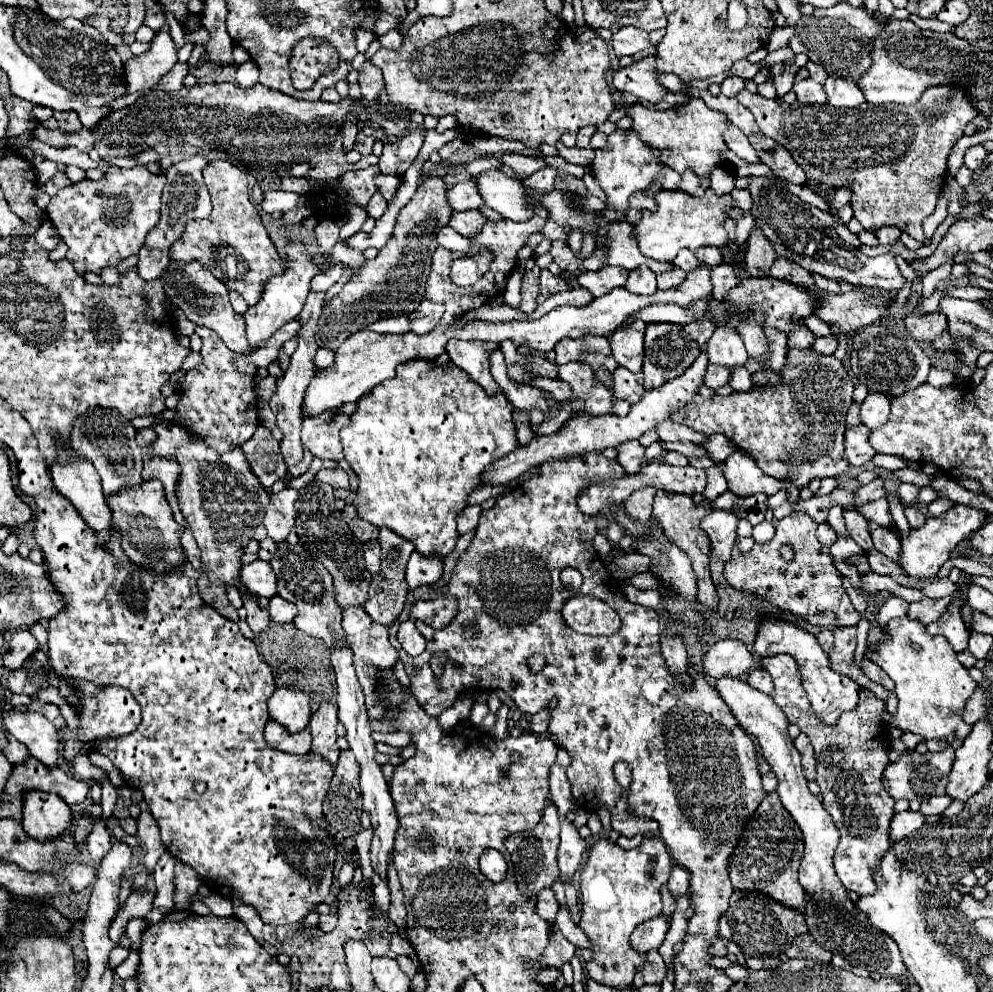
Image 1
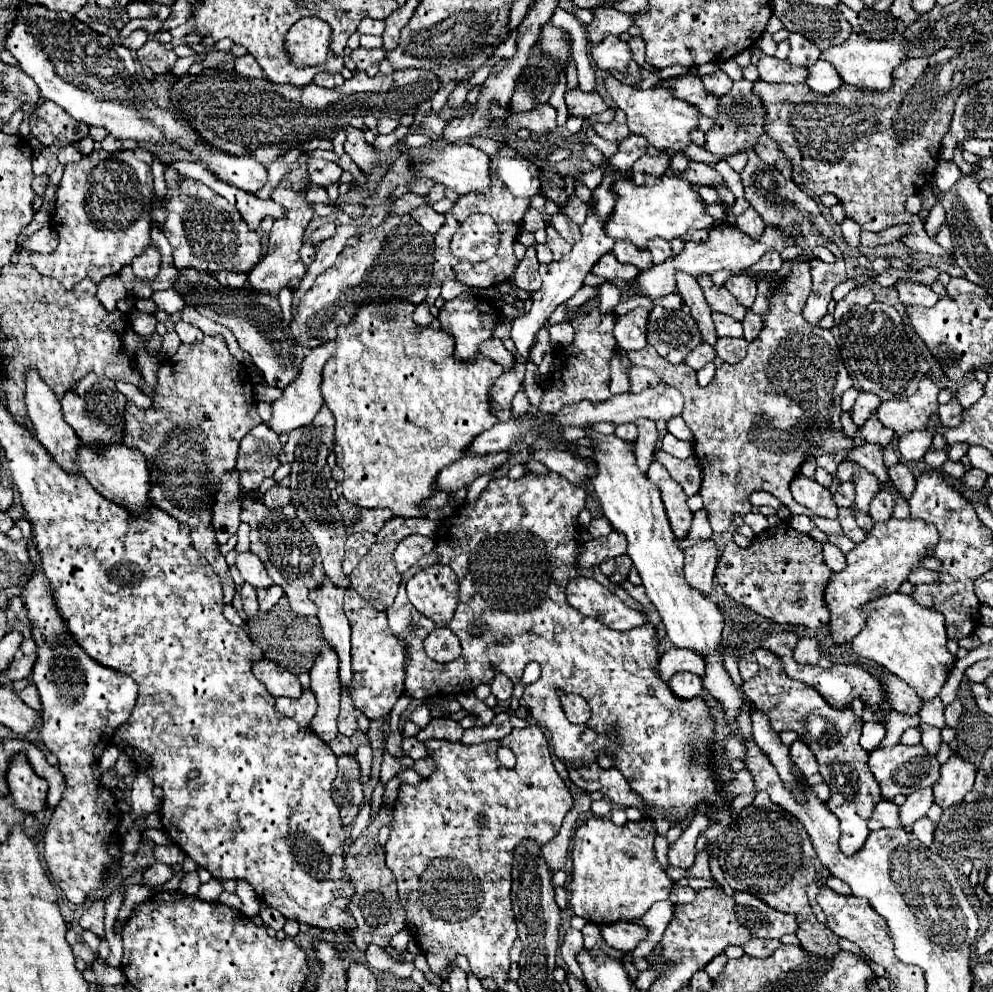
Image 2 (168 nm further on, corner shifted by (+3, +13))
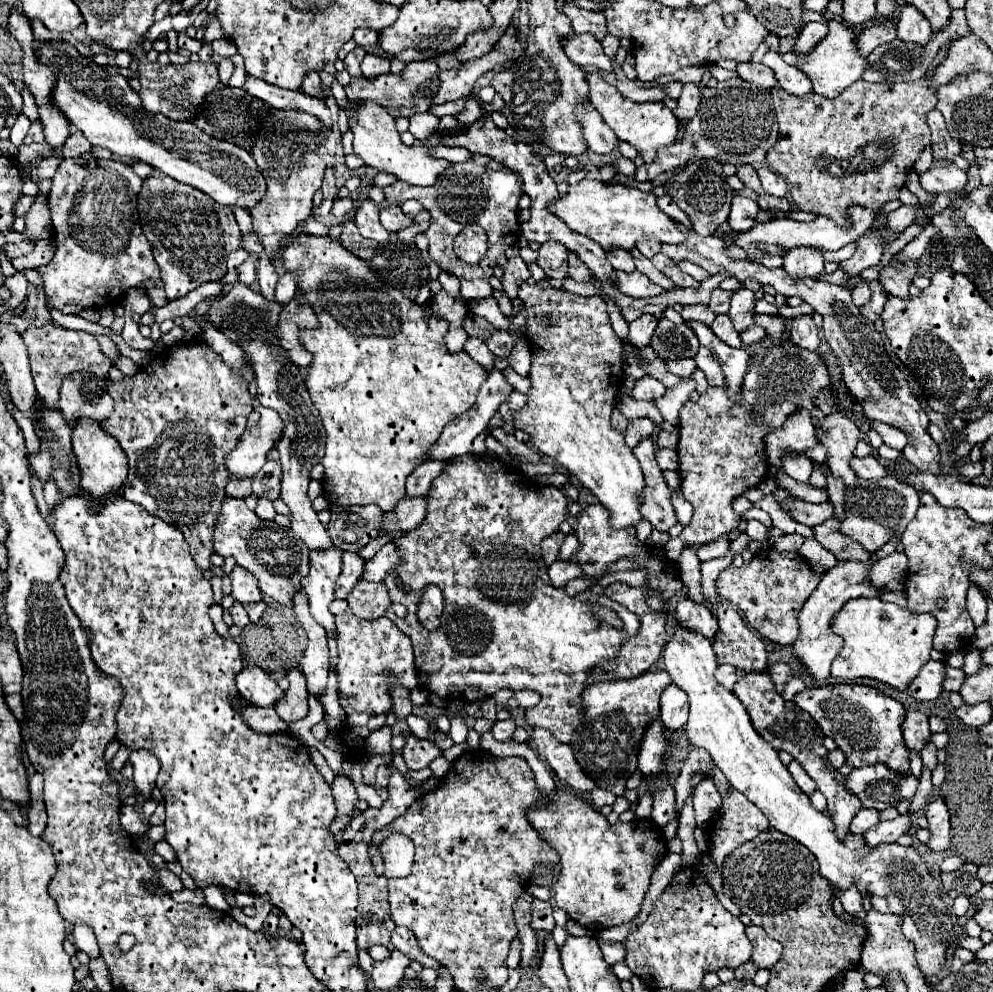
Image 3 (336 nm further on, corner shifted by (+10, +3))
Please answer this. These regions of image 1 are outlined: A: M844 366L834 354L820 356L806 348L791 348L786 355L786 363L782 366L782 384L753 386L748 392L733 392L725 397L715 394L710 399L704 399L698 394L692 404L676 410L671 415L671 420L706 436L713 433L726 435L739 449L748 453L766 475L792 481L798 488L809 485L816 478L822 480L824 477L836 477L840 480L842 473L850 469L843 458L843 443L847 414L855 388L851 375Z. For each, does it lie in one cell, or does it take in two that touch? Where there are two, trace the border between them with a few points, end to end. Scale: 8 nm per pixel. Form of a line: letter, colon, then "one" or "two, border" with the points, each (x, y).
A: one

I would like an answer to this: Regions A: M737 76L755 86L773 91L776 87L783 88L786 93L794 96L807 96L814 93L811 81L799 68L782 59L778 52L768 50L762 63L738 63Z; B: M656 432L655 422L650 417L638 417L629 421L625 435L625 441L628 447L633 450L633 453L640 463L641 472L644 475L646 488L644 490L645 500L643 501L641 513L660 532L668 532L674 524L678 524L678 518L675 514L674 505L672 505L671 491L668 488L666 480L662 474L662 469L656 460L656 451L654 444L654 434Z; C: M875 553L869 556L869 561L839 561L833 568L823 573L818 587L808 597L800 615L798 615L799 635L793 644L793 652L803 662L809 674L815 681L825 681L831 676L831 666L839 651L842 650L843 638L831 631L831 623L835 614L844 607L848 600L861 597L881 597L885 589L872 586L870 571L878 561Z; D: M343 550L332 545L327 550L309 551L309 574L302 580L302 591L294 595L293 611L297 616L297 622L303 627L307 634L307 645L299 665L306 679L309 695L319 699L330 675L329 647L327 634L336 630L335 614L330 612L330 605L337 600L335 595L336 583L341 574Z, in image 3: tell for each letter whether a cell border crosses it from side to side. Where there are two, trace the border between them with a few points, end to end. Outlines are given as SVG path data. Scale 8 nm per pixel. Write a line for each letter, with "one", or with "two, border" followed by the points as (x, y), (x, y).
A: two, border (762, 63), (773, 72), (778, 86)
B: two, border (653, 437), (644, 437), (633, 451)
C: one
D: two, border (302, 590), (312, 617), (327, 633)

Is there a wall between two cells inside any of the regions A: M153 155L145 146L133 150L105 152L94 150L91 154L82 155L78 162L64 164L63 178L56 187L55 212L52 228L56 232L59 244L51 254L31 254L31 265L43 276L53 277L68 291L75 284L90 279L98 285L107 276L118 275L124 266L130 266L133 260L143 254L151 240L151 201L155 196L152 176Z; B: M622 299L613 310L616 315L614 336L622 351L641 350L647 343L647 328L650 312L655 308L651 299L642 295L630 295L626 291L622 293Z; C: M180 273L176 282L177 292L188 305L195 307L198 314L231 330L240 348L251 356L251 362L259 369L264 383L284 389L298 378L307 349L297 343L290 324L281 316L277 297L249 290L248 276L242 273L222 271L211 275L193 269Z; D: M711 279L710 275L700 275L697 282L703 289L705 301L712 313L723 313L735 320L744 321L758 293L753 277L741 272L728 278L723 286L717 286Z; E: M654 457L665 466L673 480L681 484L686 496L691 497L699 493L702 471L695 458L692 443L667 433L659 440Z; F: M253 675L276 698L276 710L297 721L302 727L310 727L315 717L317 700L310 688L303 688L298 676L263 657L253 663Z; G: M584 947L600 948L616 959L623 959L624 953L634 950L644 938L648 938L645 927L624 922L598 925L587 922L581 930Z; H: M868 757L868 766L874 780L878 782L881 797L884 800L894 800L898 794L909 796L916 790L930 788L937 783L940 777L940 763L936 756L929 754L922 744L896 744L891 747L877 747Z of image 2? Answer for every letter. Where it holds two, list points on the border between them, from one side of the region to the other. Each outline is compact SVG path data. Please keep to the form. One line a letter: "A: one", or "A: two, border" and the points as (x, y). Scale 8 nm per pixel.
A: one
B: two, border (650, 311), (644, 307), (635, 307), (616, 317)
C: two, border (214, 275), (213, 277), (220, 284), (232, 287), (243, 286), (246, 288)
D: two, border (724, 285), (742, 306), (748, 308)
E: two, border (658, 447), (680, 458), (694, 455)
F: two, border (302, 687), (300, 695), (296, 698), (279, 696), (276, 699)
G: two, border (600, 925), (599, 932), (602, 938), (612, 948), (624, 952)
H: one

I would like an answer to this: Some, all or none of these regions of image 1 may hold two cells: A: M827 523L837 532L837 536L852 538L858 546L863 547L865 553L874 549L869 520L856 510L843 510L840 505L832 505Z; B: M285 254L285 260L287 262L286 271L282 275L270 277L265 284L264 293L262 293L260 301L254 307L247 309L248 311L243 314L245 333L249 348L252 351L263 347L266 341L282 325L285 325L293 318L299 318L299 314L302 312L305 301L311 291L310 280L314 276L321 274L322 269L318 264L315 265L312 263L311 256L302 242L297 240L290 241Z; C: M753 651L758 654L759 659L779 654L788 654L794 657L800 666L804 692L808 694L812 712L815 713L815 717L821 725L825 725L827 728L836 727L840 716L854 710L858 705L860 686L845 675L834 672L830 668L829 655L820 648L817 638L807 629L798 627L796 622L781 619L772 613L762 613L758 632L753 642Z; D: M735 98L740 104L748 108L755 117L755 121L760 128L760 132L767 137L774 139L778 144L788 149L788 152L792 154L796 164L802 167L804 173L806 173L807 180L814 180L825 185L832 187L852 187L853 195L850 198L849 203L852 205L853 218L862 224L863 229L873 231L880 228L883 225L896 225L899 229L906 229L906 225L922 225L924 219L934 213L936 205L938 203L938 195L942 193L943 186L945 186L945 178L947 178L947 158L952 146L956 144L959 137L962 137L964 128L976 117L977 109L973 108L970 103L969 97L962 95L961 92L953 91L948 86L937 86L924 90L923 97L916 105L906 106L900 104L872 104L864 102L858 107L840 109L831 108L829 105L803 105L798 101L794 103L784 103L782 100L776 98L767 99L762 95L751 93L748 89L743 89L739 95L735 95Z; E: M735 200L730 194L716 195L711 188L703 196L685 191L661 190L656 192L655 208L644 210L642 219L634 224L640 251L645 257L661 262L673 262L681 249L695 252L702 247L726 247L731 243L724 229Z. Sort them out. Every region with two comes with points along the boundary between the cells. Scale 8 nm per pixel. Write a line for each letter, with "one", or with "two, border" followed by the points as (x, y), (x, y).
A: two, border (843, 510), (843, 520), (849, 537)
B: one
C: one
D: one
E: one

